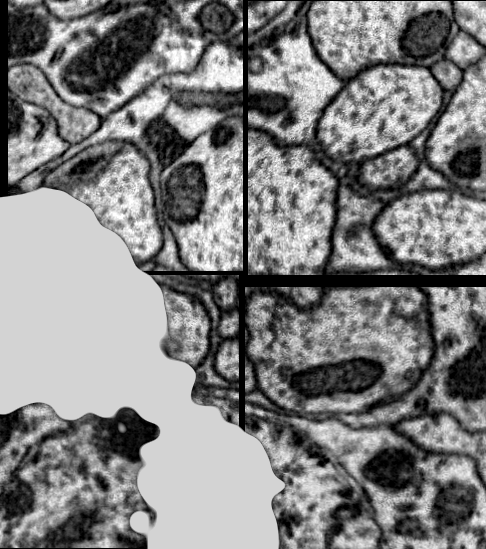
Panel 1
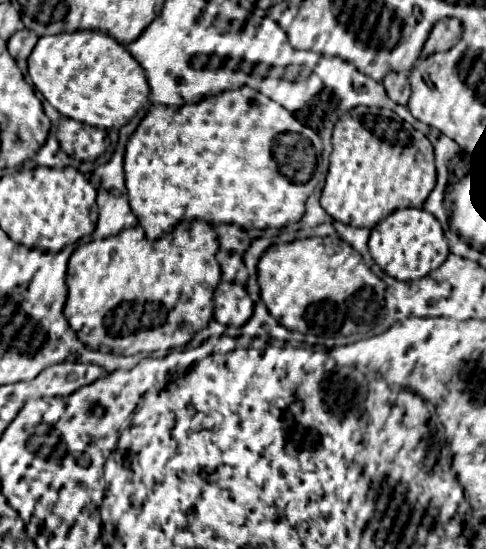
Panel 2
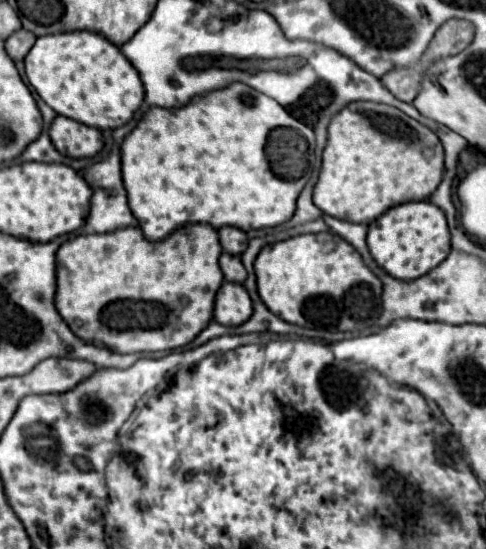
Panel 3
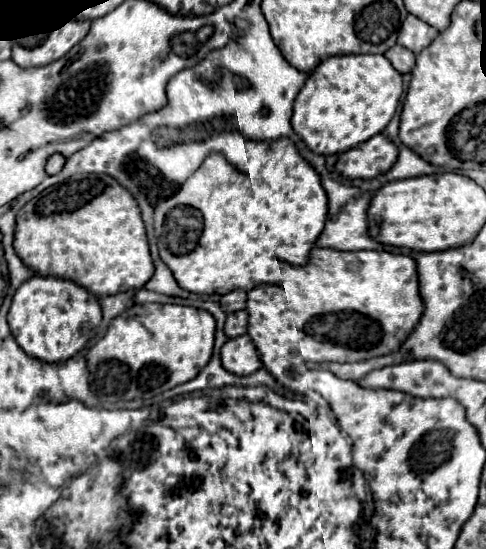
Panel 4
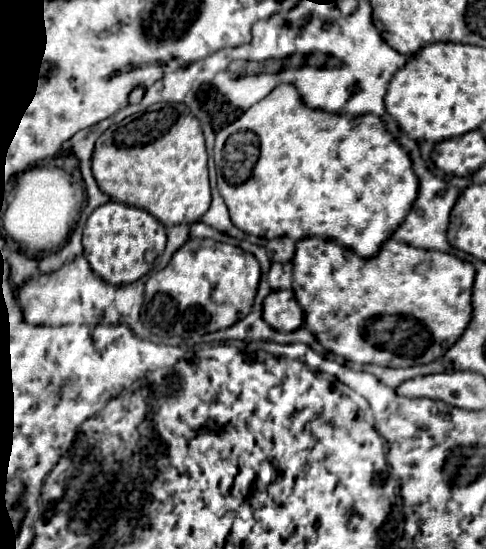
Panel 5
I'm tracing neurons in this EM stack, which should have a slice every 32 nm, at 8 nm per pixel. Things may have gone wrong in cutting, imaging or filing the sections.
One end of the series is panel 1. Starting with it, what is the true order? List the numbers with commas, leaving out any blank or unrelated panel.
1, 3, 2, 4, 5

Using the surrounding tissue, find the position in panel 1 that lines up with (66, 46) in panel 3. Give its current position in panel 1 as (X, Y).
(399, 79)

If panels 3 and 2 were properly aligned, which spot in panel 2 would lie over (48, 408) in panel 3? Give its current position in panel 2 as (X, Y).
(51, 409)

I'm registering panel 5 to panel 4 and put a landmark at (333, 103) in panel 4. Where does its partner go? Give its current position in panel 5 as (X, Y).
(433, 88)

